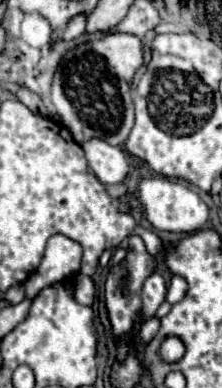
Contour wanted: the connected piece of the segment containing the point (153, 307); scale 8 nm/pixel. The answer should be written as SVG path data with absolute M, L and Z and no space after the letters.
M159 273L149 275L147 281L143 283L143 309L145 309L145 317L153 317L155 315L159 305L165 301L165 295L167 295L165 279Z

